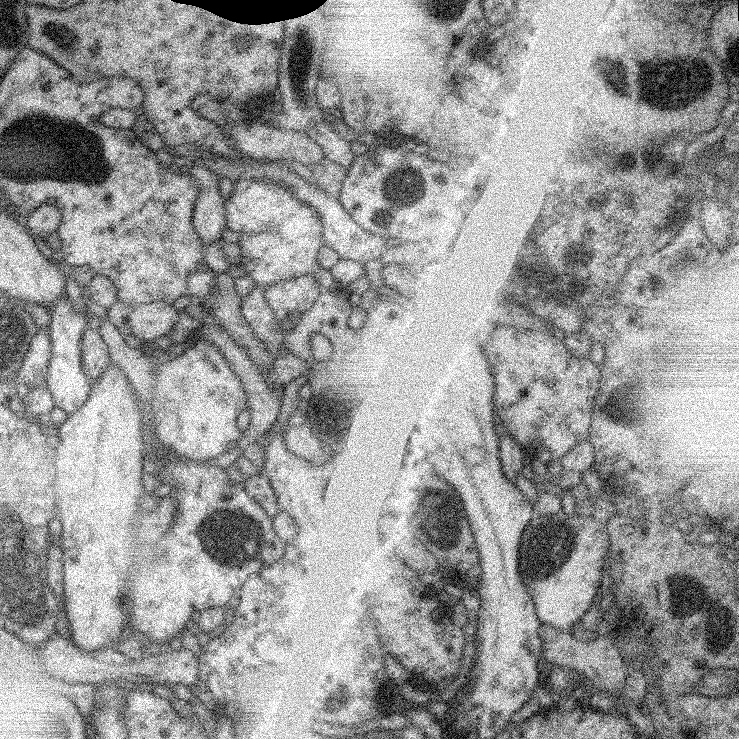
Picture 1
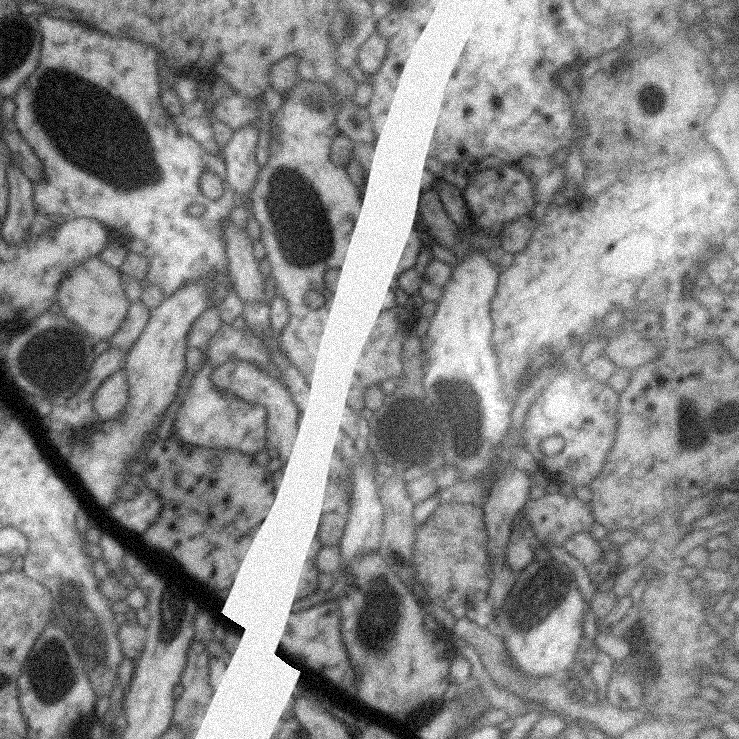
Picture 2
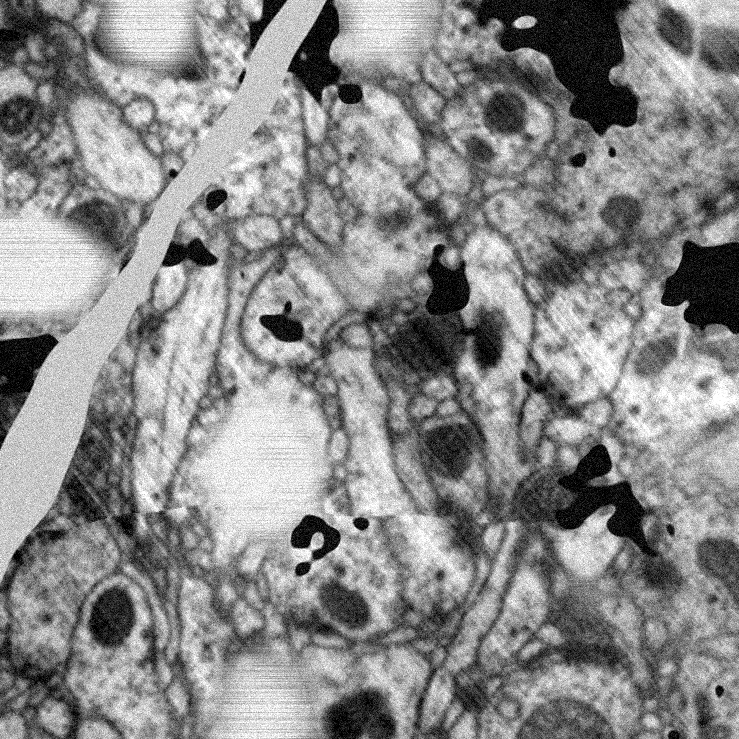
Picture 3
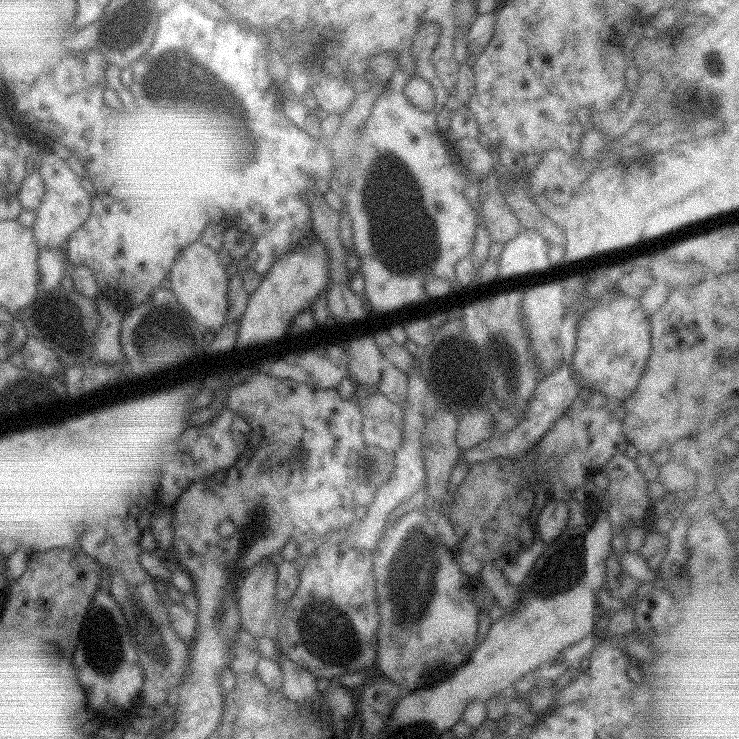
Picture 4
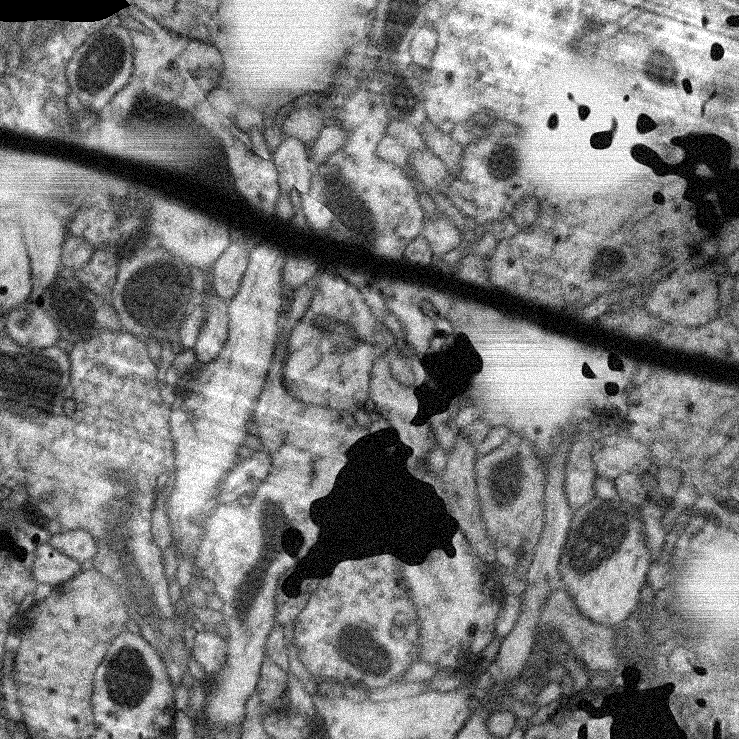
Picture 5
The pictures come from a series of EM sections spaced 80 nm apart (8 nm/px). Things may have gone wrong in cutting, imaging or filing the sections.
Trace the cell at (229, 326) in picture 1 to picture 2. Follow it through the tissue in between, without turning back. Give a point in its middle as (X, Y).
(246, 281)

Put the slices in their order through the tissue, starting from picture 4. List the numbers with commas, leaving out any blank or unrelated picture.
4, 2, 5, 3, 1

